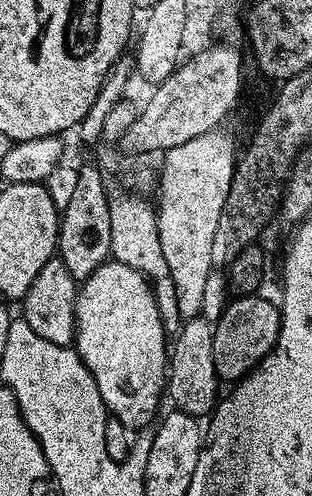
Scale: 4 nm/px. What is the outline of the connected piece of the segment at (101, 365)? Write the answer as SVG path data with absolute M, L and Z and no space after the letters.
M117 262L101 264L87 280L81 281L74 307L73 347L77 348L78 356L84 366L88 366L92 378L96 378L107 413L124 422L124 426L131 430L147 427L159 415L158 403L164 400L168 375L168 336L166 340L158 300L144 276L132 266Z

